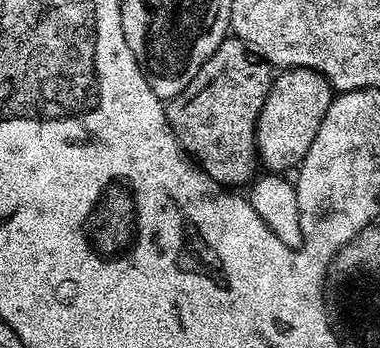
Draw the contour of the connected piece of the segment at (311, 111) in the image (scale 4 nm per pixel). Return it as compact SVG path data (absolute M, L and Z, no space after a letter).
M310 68L281 69L273 77L272 87L266 96L266 104L262 104L262 112L256 125L256 156L259 165L268 172L295 171L300 161L310 152L310 144L314 144L314 136L318 136L318 128L322 128L322 120L330 108L334 91L328 79L323 78L317 70Z

